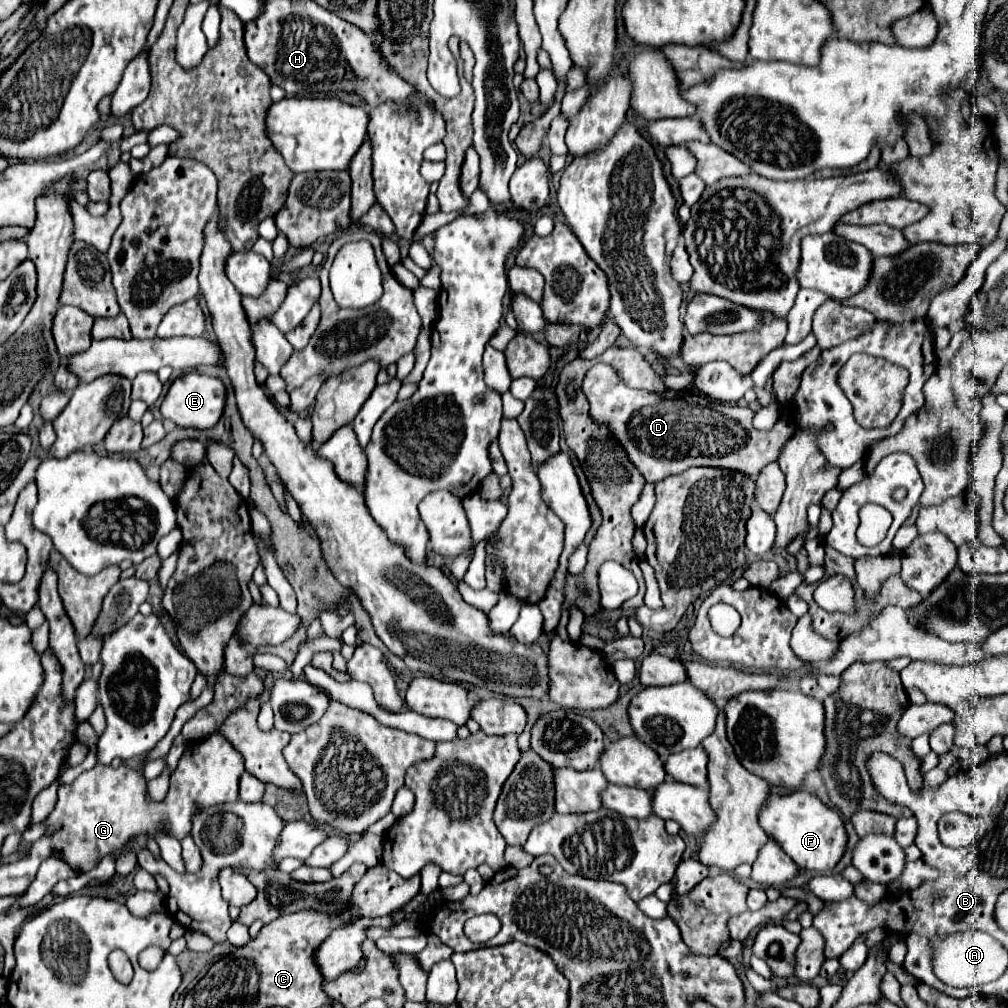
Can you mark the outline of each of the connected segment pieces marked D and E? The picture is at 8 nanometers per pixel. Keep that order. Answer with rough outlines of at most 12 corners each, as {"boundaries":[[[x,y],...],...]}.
{"boundaries":[[[597,363],[581,389],[647,483],[691,467],[755,477],[781,417],[629,389]],[[187,371],[171,383],[161,415],[209,429],[225,405],[217,377]]]}

